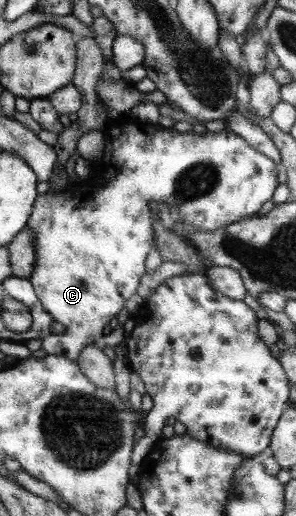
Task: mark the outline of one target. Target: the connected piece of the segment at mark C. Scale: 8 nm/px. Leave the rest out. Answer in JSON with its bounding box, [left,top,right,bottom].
[26,116,277,362]

